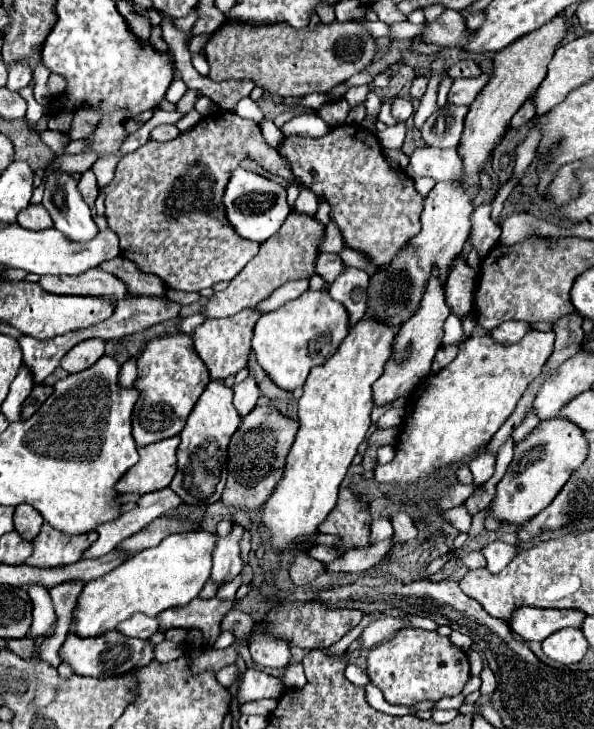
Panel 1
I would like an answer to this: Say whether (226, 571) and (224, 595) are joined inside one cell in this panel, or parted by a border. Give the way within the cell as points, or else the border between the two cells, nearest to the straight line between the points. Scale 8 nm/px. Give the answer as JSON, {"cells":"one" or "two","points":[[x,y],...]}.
{"cells":"two","points":[[218,586],[223,586],[225,583],[230,583],[231,581],[233,581],[233,579],[235,579],[235,577],[240,576]]}

